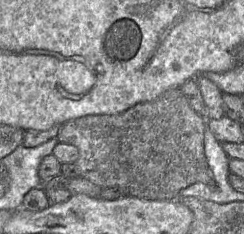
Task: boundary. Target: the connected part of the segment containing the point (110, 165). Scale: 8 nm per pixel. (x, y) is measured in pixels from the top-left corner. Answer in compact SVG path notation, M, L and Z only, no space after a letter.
M179 88L169 89L158 98L150 102L138 103L126 111L115 115L88 115L74 120L70 120L63 124L56 136L59 143L74 145L79 156L74 163L79 174L78 177L85 178L100 188L117 188L122 191L125 196L133 196L148 200L175 200L179 198L179 192L194 183L204 183L209 186L215 185L212 171L210 170L204 152L204 130L205 118L198 115L189 105L188 100Z

